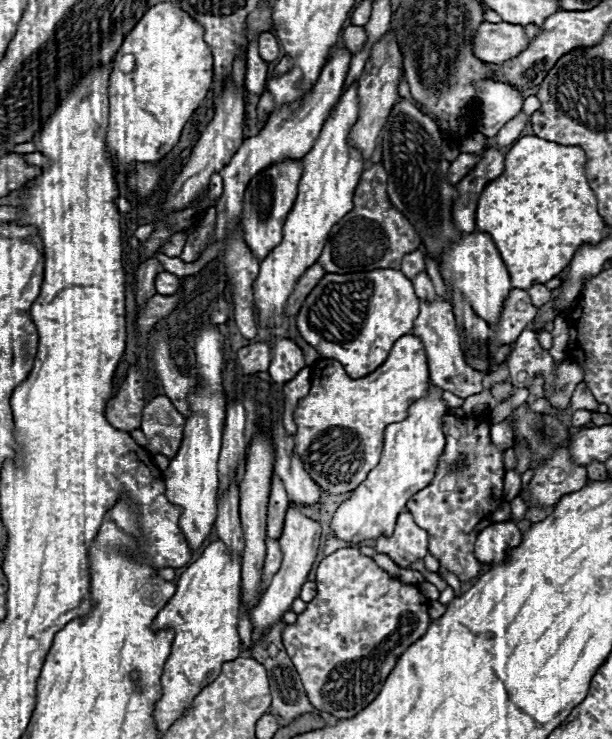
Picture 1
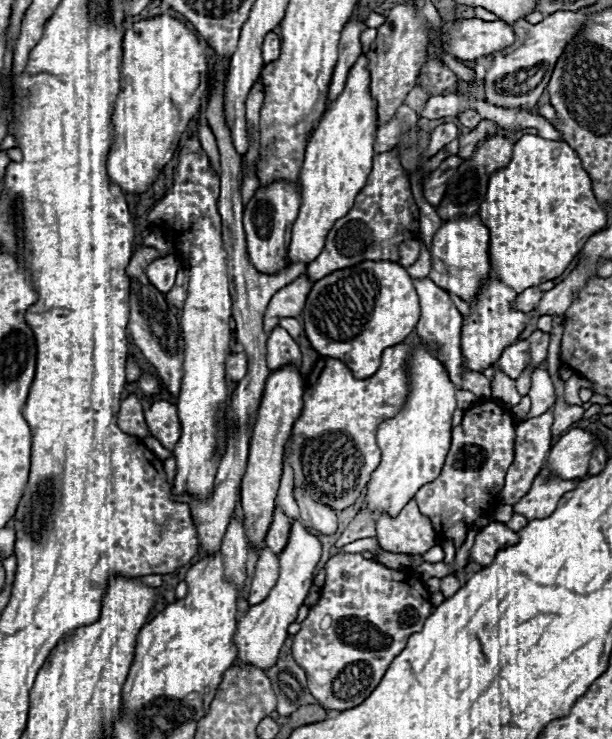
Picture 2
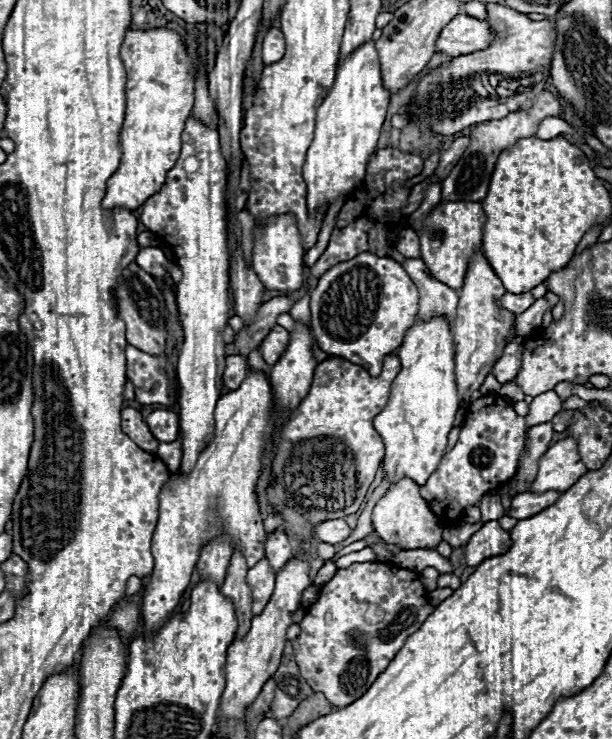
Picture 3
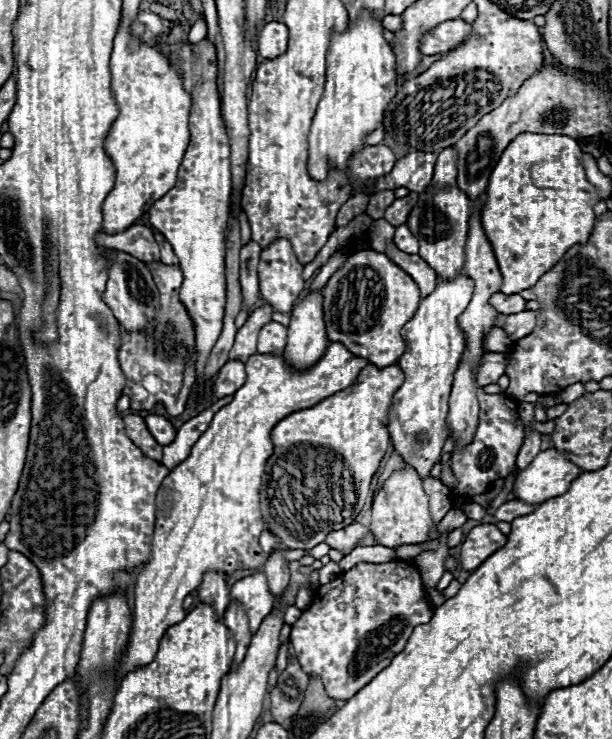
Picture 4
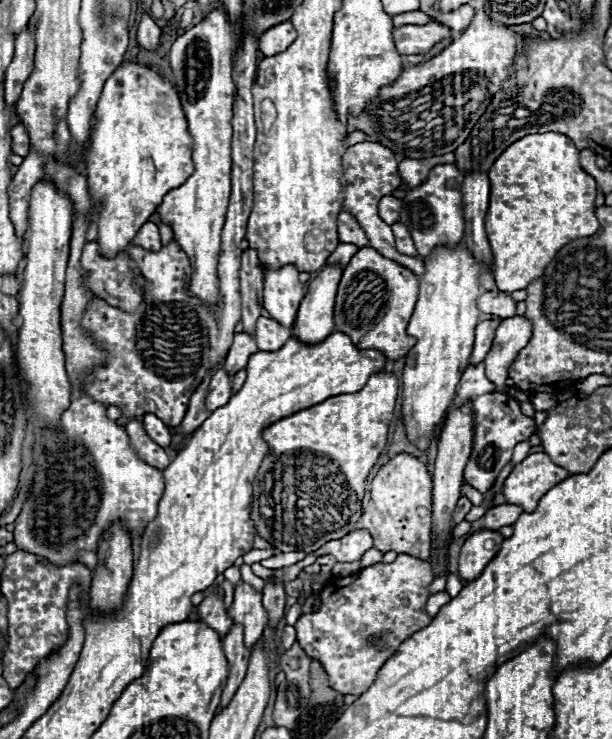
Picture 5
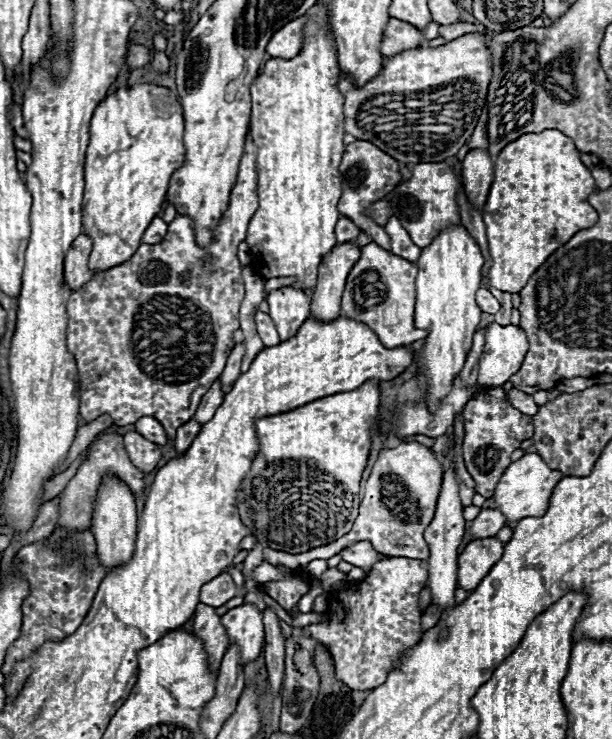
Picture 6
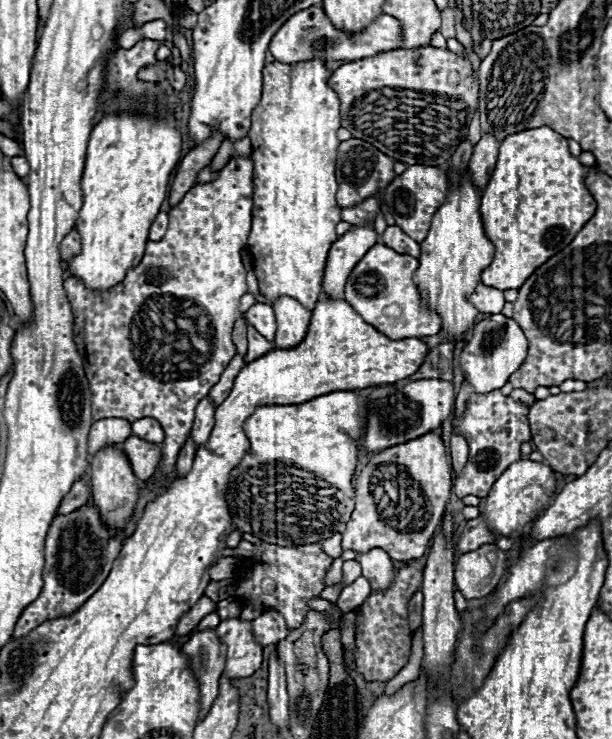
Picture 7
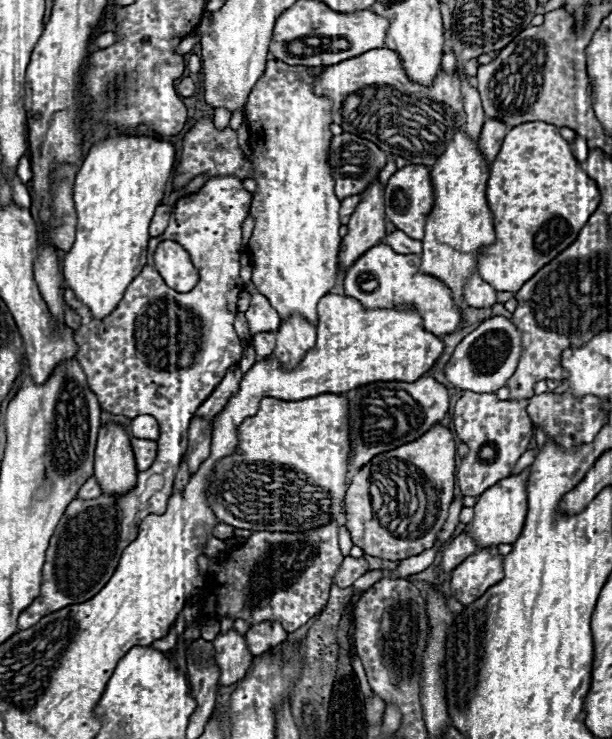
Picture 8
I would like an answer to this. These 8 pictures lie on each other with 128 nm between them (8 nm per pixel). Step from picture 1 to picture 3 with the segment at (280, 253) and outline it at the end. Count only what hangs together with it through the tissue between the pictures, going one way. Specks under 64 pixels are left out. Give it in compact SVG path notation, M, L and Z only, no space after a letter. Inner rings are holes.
M370 40L338 64L334 86L318 108L316 132L304 164L306 206L310 214L332 206L340 196L348 196L362 182L368 162L376 152L388 102L390 94L382 86L378 54L374 40Z

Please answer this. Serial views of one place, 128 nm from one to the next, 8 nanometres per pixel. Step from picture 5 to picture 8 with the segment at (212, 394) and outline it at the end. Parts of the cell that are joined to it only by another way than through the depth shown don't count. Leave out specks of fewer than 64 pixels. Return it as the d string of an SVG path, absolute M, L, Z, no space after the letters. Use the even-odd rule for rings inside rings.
M196 416L190 424L190 442L188 442L188 452L186 452L186 464L190 468L190 474L196 472L196 468L208 458L210 454L210 422L208 418Z

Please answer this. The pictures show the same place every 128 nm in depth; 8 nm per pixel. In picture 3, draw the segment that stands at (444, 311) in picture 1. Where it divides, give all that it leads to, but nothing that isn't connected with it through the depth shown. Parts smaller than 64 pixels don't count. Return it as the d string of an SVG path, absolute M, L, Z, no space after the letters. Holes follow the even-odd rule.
M408 258L404 262L406 272L414 280L414 284L420 290L420 312L418 318L428 322L432 318L444 318L454 324L456 318L456 304L458 304L458 292L448 288L446 284L440 284L436 278L430 276L428 268L420 258Z

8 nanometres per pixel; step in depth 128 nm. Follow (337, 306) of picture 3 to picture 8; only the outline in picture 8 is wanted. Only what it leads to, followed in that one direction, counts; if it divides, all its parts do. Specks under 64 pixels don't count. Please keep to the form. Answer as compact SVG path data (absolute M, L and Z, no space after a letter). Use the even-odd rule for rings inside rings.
M378 244L372 246L364 256L360 256L352 268L344 274L344 288L346 294L362 304L364 310L398 310L400 304L410 304L422 314L422 326L424 330L444 336L450 332L456 332L462 312L452 304L452 296L440 280L434 276L424 276L418 272L420 268L420 256L418 254L396 254L390 246Z

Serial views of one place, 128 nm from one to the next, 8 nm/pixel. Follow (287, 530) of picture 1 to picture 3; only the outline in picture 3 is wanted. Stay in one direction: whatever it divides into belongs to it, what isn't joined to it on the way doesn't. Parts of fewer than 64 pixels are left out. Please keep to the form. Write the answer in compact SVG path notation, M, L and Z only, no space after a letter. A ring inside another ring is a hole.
M294 554L286 564L284 568L276 574L276 592L272 594L270 602L266 604L266 608L258 614L258 616L252 616L252 624L250 624L250 630L244 638L240 640L234 640L230 646L228 646L228 660L226 660L226 688L224 688L224 694L222 694L222 702L220 702L220 716L224 718L242 718L244 716L244 708L258 696L260 688L264 686L264 682L276 672L278 664L280 664L280 658L282 658L282 650L284 650L284 644L286 644L286 628L292 626L292 612L300 608L300 600L302 600L302 592L312 586L312 580L308 578L308 570L310 570L310 554Z

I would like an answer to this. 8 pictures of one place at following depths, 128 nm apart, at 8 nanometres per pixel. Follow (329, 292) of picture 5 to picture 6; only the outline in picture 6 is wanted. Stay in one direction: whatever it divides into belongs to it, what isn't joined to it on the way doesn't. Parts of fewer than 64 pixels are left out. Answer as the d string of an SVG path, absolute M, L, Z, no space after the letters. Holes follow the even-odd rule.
M354 242L338 244L322 260L318 268L318 282L314 286L310 318L318 322L332 322L340 318L340 298L346 284L346 276L360 256L360 248Z

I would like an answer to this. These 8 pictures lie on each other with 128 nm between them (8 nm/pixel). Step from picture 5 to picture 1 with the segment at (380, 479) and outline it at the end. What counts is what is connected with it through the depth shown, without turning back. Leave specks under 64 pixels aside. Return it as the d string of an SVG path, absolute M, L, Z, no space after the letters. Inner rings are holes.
M410 512L398 516L396 530L390 538L380 536L372 544L376 552L390 556L400 568L408 568L428 554L428 534L414 524Z

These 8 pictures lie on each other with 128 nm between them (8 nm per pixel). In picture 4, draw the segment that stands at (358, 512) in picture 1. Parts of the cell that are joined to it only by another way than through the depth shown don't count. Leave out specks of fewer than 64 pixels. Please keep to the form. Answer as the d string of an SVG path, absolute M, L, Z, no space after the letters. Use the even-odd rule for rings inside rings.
M460 274L456 280L440 280L436 290L422 298L416 314L402 328L406 342L404 354L398 358L398 366L404 370L406 380L394 392L388 408L388 434L396 454L412 466L420 478L426 478L432 466L440 460L444 442L448 438L448 396L454 382L454 372L464 352L464 334L456 324L456 318L468 306L472 298L472 280Z

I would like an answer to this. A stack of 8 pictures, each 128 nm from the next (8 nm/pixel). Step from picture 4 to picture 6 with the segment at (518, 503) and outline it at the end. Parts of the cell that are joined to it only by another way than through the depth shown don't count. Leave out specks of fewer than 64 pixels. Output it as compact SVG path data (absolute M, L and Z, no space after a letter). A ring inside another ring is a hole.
M482 510L478 518L472 522L472 536L474 538L492 538L506 526L506 516L500 510Z

